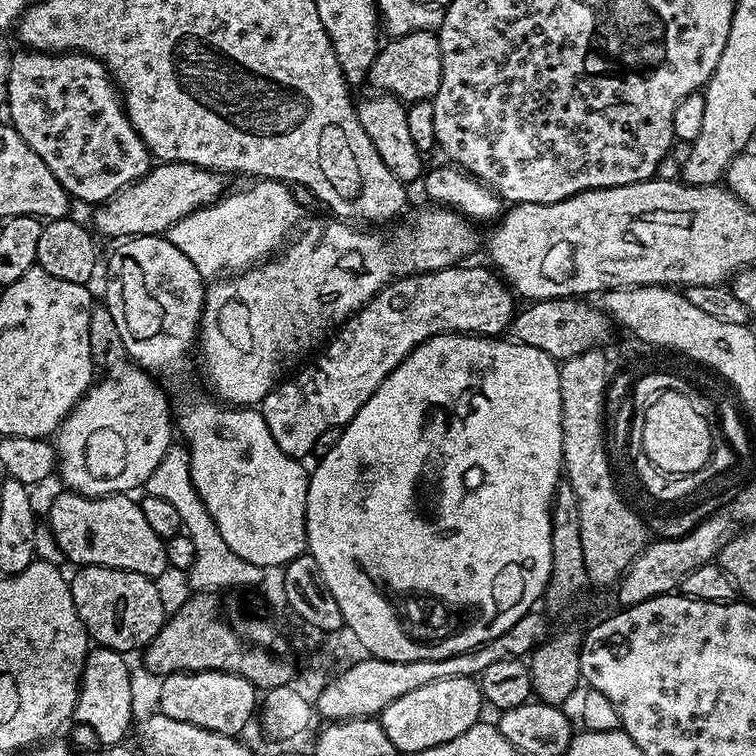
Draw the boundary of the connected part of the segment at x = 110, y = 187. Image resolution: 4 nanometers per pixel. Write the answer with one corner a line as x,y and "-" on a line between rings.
20,50
12,57
6,91
7,119
26,146
30,146
30,150
50,166
54,178
58,178
73,201
85,200
89,206
103,204
118,190
143,178
153,167
154,157
124,113
122,97
101,60
85,56
83,52
57,54

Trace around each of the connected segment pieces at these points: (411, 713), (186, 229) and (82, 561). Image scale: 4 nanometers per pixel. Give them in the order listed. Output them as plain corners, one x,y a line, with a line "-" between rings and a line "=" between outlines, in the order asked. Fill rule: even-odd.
473,677
442,678
438,682
418,686
418,690
402,694
402,698
394,698
390,706
380,711
378,719
382,730
386,730
386,738
394,742
397,753
414,754
418,750
442,746
450,742
450,738
458,738
458,734
466,734
470,726
481,723
480,711
485,711
485,708
484,695
=
257,179
249,184
252,185
241,192
229,191
213,204
207,204
204,208
186,214
186,218
174,222
174,226
166,233
167,240
178,246
178,250
182,250
182,254
186,254
190,262
194,262
200,275
205,278
216,278
221,274
239,274
245,268
253,267
279,253
293,235
292,227
300,220
300,204
292,197
293,189
278,180
=
71,490
61,493
61,496
53,498
48,508
46,527
54,534
69,565
106,566
153,578
160,578
163,572
169,571
166,541
154,534
139,503
131,495
82,496

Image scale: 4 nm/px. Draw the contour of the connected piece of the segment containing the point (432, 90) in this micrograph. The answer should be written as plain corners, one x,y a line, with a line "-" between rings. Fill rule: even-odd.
418,30
389,39
376,53
366,80
369,85
372,83
377,88
377,93
387,94
397,100
431,100
438,94
438,86
442,82
442,50
439,35
436,32

